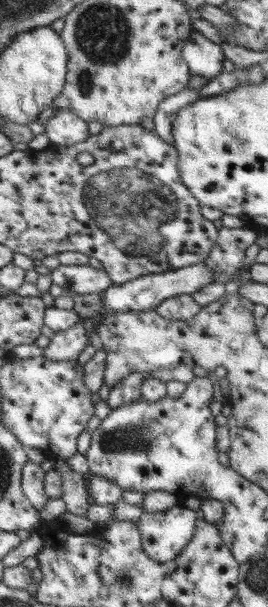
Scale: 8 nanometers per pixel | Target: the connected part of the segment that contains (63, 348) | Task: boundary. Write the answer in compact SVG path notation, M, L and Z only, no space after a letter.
M80 318L71 328L56 332L50 338L49 346L44 349L44 355L56 361L77 361L78 355L89 342L87 335L85 335L83 318Z

